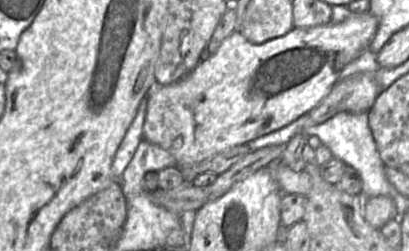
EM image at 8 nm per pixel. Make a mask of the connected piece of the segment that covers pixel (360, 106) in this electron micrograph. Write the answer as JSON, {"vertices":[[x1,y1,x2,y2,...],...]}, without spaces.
{"vertices":[[361,73,339,80,321,103,308,113,310,120,321,124,341,112,368,112,380,92,375,73]]}

